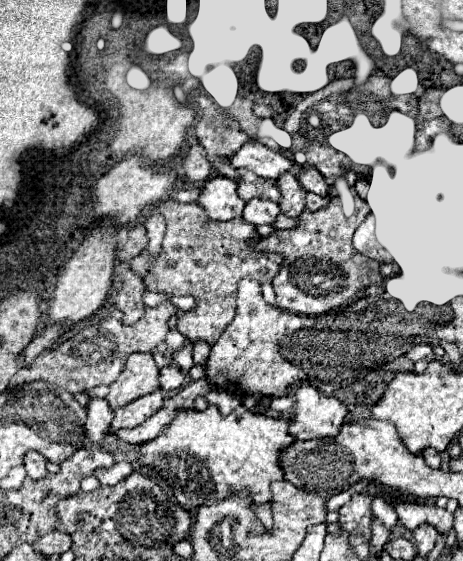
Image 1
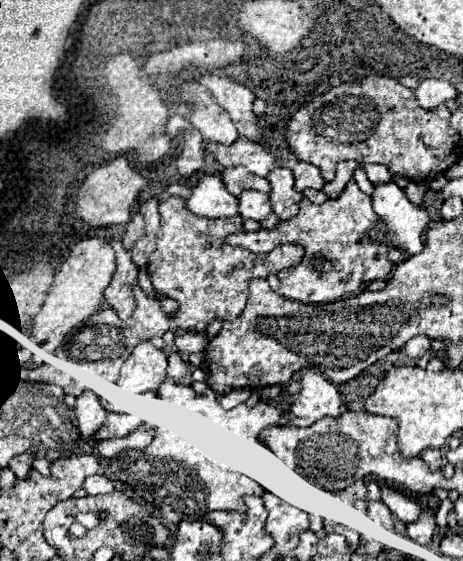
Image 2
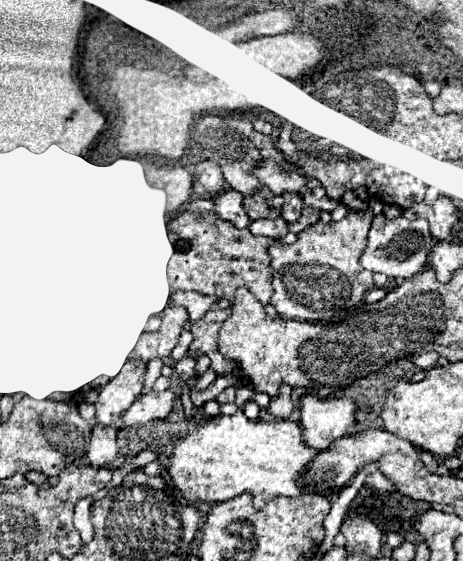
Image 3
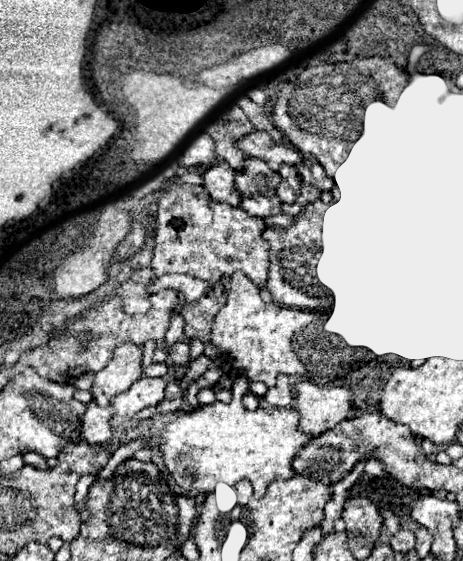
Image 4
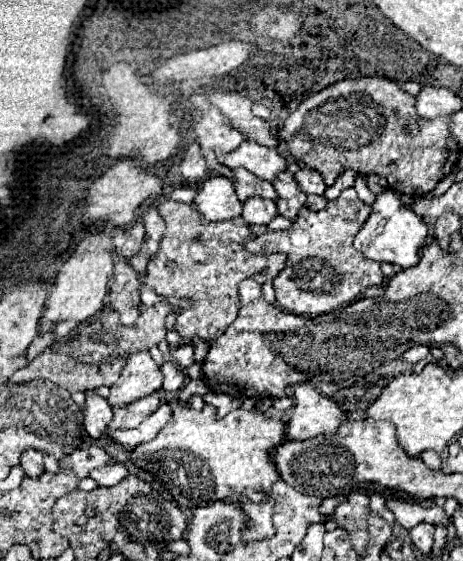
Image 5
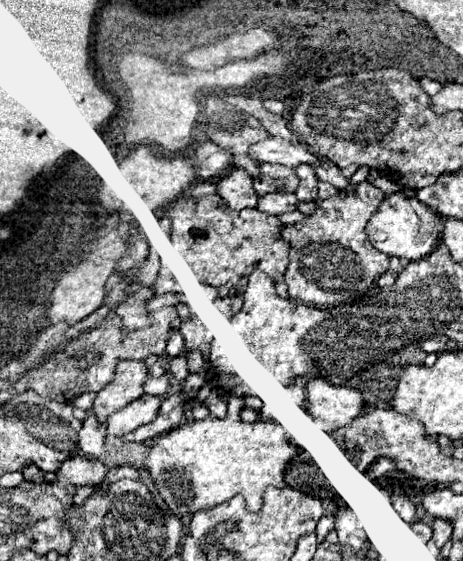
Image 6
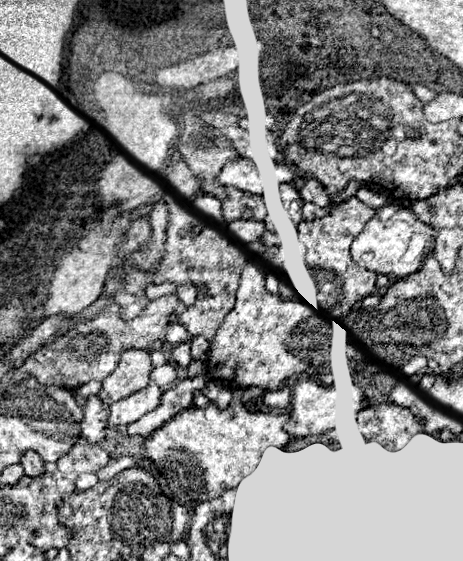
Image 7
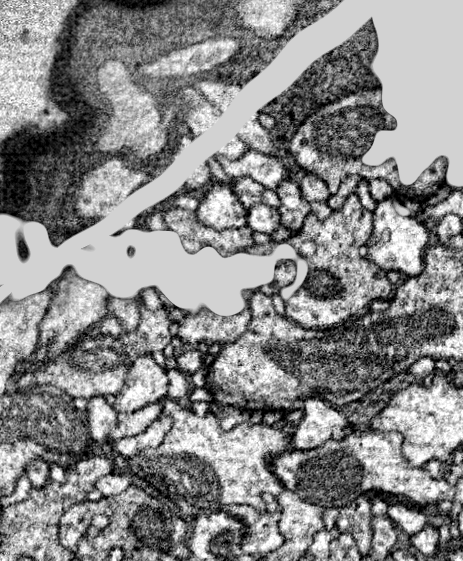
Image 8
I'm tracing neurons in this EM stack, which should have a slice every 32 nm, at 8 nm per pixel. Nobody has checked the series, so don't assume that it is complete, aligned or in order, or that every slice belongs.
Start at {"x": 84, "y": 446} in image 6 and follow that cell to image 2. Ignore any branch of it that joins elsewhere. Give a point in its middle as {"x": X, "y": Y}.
{"x": 91, "y": 416}

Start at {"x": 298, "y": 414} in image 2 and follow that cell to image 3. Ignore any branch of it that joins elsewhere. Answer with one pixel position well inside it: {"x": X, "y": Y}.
{"x": 324, "y": 421}

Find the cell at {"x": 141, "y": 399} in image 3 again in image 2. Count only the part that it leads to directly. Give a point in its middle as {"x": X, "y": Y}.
{"x": 118, "y": 425}

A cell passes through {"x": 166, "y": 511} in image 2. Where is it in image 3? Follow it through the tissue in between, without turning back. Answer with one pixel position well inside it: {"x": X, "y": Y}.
{"x": 230, "y": 455}

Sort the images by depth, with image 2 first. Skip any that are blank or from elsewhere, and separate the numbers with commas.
2, 8, 5, 1, 7, 6, 4, 3

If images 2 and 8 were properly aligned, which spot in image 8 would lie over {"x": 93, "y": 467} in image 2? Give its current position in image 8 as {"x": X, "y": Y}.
{"x": 105, "y": 468}

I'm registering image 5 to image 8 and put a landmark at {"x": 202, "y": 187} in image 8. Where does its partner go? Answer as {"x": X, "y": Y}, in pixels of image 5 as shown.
{"x": 195, "y": 178}

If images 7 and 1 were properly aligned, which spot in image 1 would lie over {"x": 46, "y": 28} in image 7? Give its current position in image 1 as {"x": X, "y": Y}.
{"x": 55, "y": 20}

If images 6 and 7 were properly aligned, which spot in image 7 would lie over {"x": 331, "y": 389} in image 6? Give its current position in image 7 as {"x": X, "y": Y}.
{"x": 321, "y": 389}

